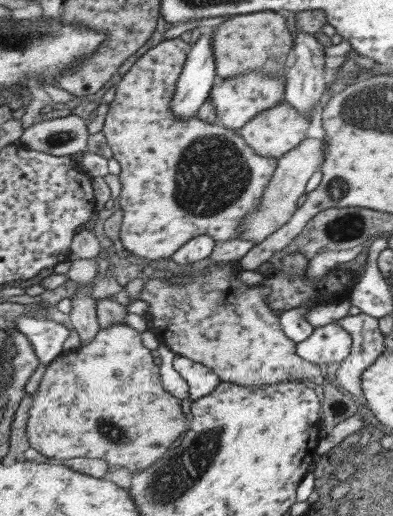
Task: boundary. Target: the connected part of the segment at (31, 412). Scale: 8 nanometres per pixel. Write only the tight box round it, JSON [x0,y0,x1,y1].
[24,323,187,474]

